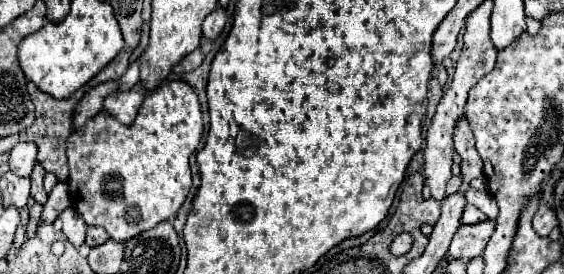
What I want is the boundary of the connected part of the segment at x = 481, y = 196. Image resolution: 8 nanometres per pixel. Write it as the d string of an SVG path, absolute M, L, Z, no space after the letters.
M474 187L466 189L466 199L476 205L480 211L484 211L488 217L498 217L498 205L496 199L488 191L478 191Z

